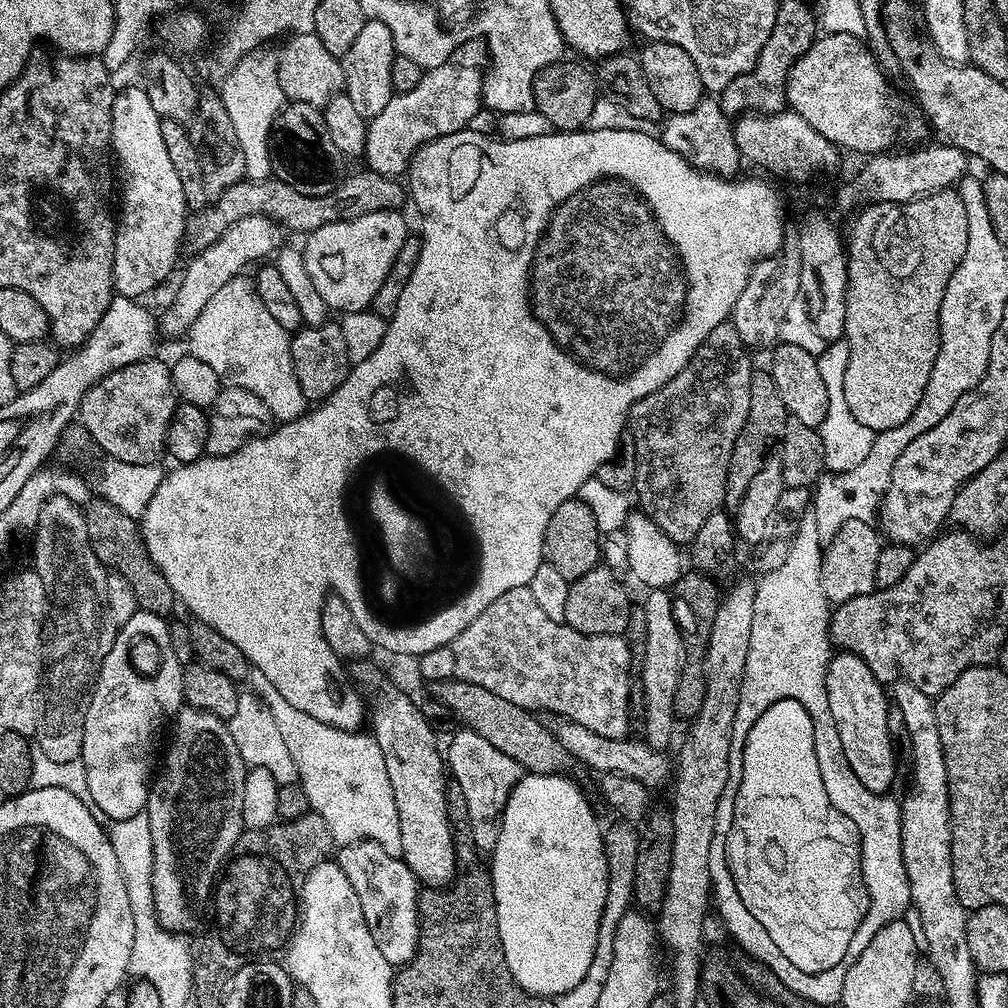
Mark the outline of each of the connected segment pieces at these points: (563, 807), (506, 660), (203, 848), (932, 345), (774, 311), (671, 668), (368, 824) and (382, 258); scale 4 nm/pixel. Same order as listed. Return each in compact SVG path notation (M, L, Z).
M525 774L514 786L510 798L504 807L504 815L498 821L496 833L496 847L490 853L490 871L492 873L492 885L494 886L494 902L496 903L496 917L498 918L498 934L504 951L504 961L510 970L510 974L520 986L525 988L531 996L543 996L545 998L557 998L567 994L578 986L587 976L591 959L594 958L595 944L598 942L599 923L602 922L603 907L606 906L607 882L608 882L608 854L609 849L604 848L604 836L600 833L600 820L592 809L590 801L584 797L584 792L568 780L567 775L533 776Z
M529 587L506 590L506 594L502 594L502 598L490 602L490 606L486 606L486 610L482 610L482 614L478 614L478 618L474 618L474 622L470 622L470 626L466 626L466 630L462 630L462 634L458 634L458 638L452 641L450 647L454 654L456 676L461 680L474 683L475 686L485 687L486 690L498 694L501 698L506 698L507 701L514 703L515 706L529 710L539 710L538 708L541 708L544 712L553 712L553 717L573 720L578 726L586 726L586 730L594 730L594 734L602 734L606 738L622 740L629 735L628 691L634 688L634 661L628 649L627 639L620 634L615 636L607 636L606 634L588 636L585 632L574 630L569 624L548 618L546 611L538 606L538 601L534 598Z
M184 706L176 713L171 724L172 737L164 752L164 765L161 768L159 765L158 775L151 781L148 790L146 815L150 822L150 842L154 854L152 889L156 917L169 932L185 934L195 926L200 907L209 903L232 848L238 842L240 833L245 831L242 790L246 765L238 746L234 746L227 723L212 712Z
M945 190L931 192L920 196L917 200L907 200L899 204L889 200L869 203L859 209L856 221L852 224L852 233L846 236L846 251L848 253L848 289L846 290L846 322L844 323L843 339L850 346L850 362L846 362L846 374L842 378L846 406L862 426L870 426L874 433L890 430L891 427L900 426L910 418L914 408L918 406L923 391L930 379L930 372L934 367L934 358L938 358L940 349L940 307L942 298L946 294L946 286L958 266L962 262L962 254L966 254L966 206L962 202L959 191Z
M785 237L780 250L771 257L764 257L751 268L750 278L743 287L742 294L732 308L730 322L738 331L749 348L755 346L771 347L778 339L781 324L786 316L787 307L794 302L798 294L799 279L801 277L801 250L797 237Z
M654 588L642 601L646 614L646 654L638 664L638 688L644 691L643 739L651 748L667 749L672 731L678 725L674 710L674 693L684 665L684 634L678 619L678 608L673 597L663 588Z
M252 670L246 677L246 684L251 691L262 697L264 705L274 714L274 723L290 750L290 758L294 758L294 766L298 783L304 789L309 809L317 812L326 822L333 841L337 845L356 844L360 840L373 840L388 852L399 853L402 846L402 834L398 830L398 806L394 806L394 790L390 787L390 777L386 775L386 762L382 758L382 750L371 734L364 730L335 728L326 722L318 722L318 718L310 718L310 714L302 714L274 690L274 686L266 678L266 674Z
M400 210L362 214L353 220L343 220L322 226L305 239L308 241L304 246L302 245L302 253L306 271L329 309L336 311L337 308L337 313L340 314L371 309L374 294L382 290L382 282L386 282L386 274L390 274L390 266L394 266L394 258L398 258L398 250L402 250L402 242L406 242L409 238L410 229L404 221L404 214Z

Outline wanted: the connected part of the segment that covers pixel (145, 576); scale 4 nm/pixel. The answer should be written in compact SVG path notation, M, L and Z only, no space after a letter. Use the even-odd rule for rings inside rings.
M99 498L90 499L83 505L82 511L94 554L98 554L105 568L126 578L134 590L139 611L167 617L168 611L174 606L177 607L178 601L170 582L166 582L166 578L150 558L144 545L144 535L140 533L139 523L133 517L122 514L118 506L110 506L110 502Z

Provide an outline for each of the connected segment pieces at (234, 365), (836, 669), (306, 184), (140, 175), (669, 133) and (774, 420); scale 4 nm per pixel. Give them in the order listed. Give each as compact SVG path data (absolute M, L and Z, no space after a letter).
M238 275L226 282L226 286L222 286L222 290L218 290L218 294L214 294L214 298L206 302L202 314L198 314L186 337L187 351L194 358L206 362L206 366L211 366L221 381L255 392L277 421L296 420L304 415L306 401L302 386L298 386L298 378L294 378L294 366L290 358L290 334L285 328L278 326L274 318L270 318L270 310L262 306L262 298L258 298L255 283L251 279L244 279L243 275Z
M837 651L828 661L826 674L826 698L830 702L830 714L838 730L838 742L842 742L842 754L854 770L854 778L871 792L887 793L898 779L896 755L890 746L890 730L886 726L886 714L890 703L885 685L853 652Z
M297 100L285 103L272 123L268 135L268 149L272 176L284 180L302 194L330 194L339 186L346 172L346 157L340 153L338 146L334 146L330 130L326 130L323 111L315 104Z
M143 86L117 91L112 111L112 150L118 172L124 175L124 201L116 225L114 242L114 289L119 295L144 298L155 284L160 284L176 268L176 251L182 248L188 203L182 194L182 182L162 143L162 126L158 110L150 103Z
M705 98L692 110L671 113L667 119L663 121L665 124L662 133L666 147L686 158L701 172L713 172L714 175L725 178L735 177L739 173L736 171L739 170L740 164L742 165L742 157L734 142L733 121L722 110L719 99Z
M753 371L750 378L750 414L734 442L734 450L730 454L730 466L726 474L725 505L739 504L742 494L746 494L746 486L754 479L754 474L762 470L766 457L781 443L782 428L789 415L782 398L778 398L778 390L774 386L771 371Z

